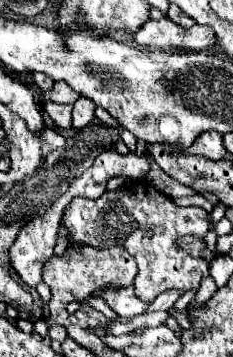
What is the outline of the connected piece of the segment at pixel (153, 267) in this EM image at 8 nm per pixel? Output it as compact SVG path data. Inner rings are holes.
M134 183L134 185L122 187L122 189L116 189L116 191L106 191L96 201L88 199L88 197L74 197L64 211L62 225L66 227L66 231L70 235L70 245L74 245L76 251L82 245L90 245L96 249L104 249L110 245L122 245L138 263L138 275L134 279L134 287L136 287L136 297L146 303L152 303L160 293L170 291L170 289L176 289L176 291L198 289L202 277L208 275L208 261L188 255L186 251L178 249L174 243L178 237L184 237L184 235L204 237L208 231L206 211L196 205L178 207L170 197L166 197L164 193L160 193L158 189L154 189L148 183Z

